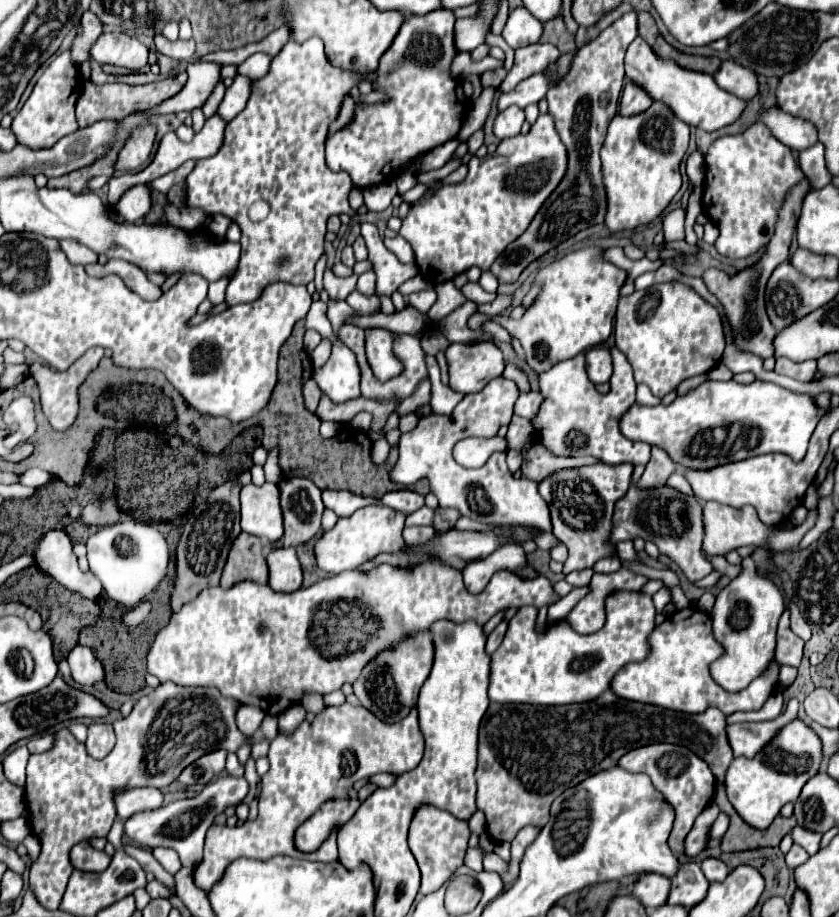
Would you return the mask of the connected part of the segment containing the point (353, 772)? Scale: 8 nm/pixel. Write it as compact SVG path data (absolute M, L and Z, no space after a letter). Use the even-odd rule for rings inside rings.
M344 702L342 706L326 706L310 724L304 720L292 734L278 732L270 742L270 770L262 776L258 818L254 822L244 822L241 826L230 828L224 828L224 824L214 824L208 830L204 858L194 868L194 884L208 892L218 880L222 880L224 860L236 860L242 856L268 860L284 854L318 862L338 860L338 828L346 824L360 806L356 798L344 798L346 788L352 788L356 780L374 776L378 772L398 775L414 770L422 760L422 752L424 738L418 728L416 710L396 724L386 724L366 708ZM328 798L336 800L326 802Z

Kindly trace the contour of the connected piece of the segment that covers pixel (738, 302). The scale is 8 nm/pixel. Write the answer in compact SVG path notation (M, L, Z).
M804 178L798 186L794 186L794 190L790 194L786 194L786 202L782 202L782 210L778 210L778 226L774 228L774 238L770 238L762 258L756 264L740 270L734 276L728 276L726 272L722 272L718 268L708 268L702 274L706 288L710 290L710 294L714 294L718 298L718 302L724 308L724 314L726 314L726 320L728 320L730 332L732 332L732 344L742 352L750 352L750 354L756 354L760 358L774 356L772 340L776 336L776 330L774 330L774 326L772 326L772 322L768 320L768 314L766 314L764 288L766 288L766 282L768 282L770 274L774 272L774 268L778 264L782 264L784 260L788 260L790 242L792 242L792 236L794 236L794 224L798 220L802 200L808 192L810 192L810 180Z

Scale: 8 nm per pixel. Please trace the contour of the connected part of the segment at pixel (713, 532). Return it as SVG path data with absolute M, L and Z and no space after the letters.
M706 502L704 504L704 544L702 544L702 552L708 556L724 556L730 550L736 550L740 546L762 546L764 542L770 544L772 550L784 550L784 548L796 548L798 542L802 540L802 536L796 532L796 528L786 530L786 532L776 532L770 526L764 526L758 520L758 514L752 506L744 506L744 508L730 508L730 506L722 506L718 502Z

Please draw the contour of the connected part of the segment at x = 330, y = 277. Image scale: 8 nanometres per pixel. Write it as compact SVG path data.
M331 269L324 272L324 289L328 292L330 298L334 300L345 300L350 292L356 288L358 275L355 273L349 278L340 278L336 276Z

